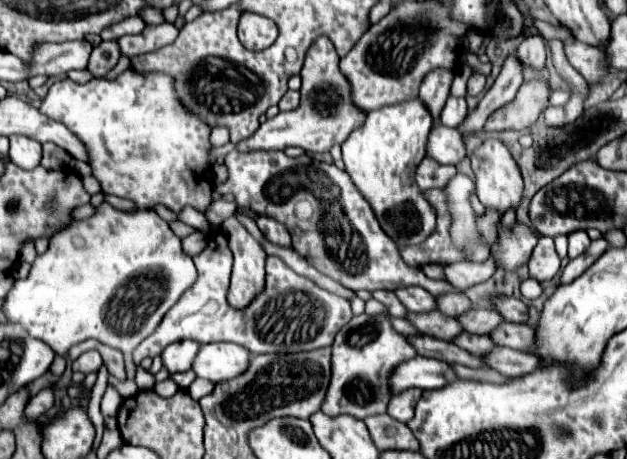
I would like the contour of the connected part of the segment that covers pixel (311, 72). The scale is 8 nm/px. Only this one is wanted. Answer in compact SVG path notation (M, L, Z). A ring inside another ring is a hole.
M318 37L308 53L302 75L302 101L300 107L288 113L278 113L276 117L264 121L256 133L240 143L238 151L284 151L286 147L302 147L306 153L326 153L334 143L342 143L360 123L364 113L358 111L350 101L350 85L338 69L338 53L328 37ZM344 135L344 137L342 137Z

